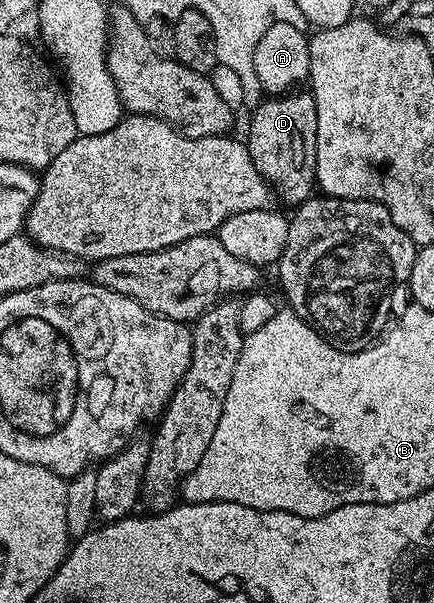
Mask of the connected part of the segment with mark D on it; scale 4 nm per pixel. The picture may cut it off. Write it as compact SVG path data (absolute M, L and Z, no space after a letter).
M287 92L267 97L253 107L250 131L244 135L252 164L264 176L271 191L297 208L315 193L316 176L316 100L309 92Z

